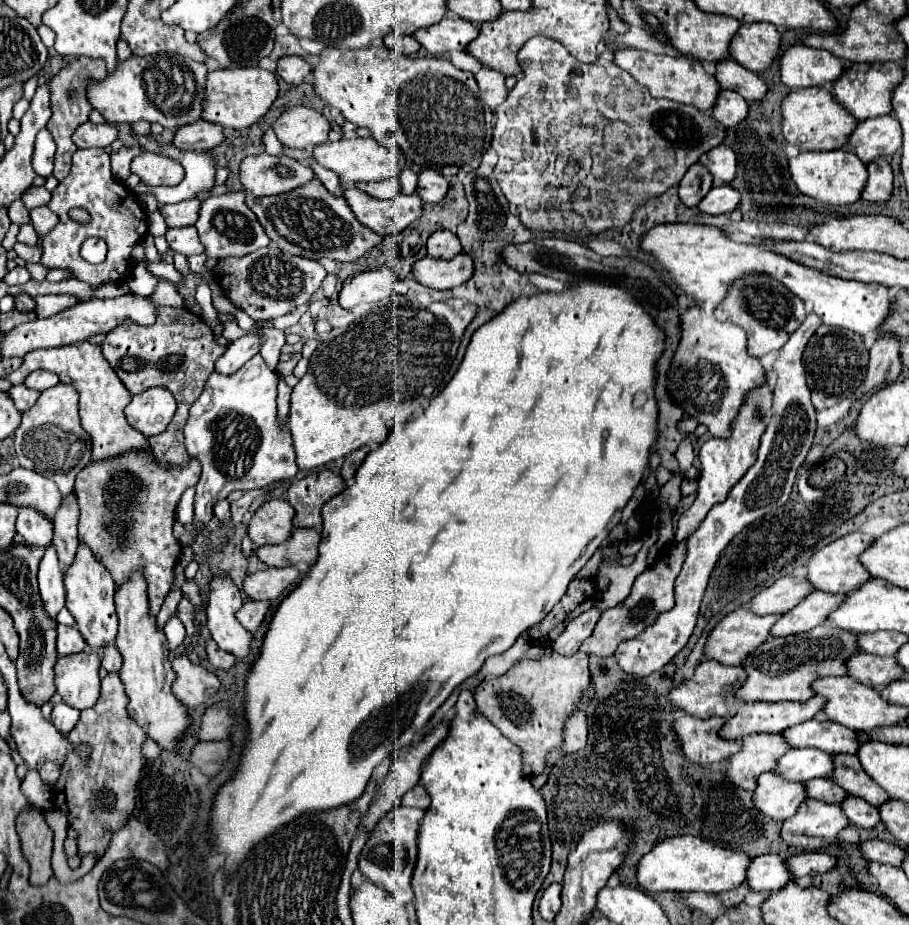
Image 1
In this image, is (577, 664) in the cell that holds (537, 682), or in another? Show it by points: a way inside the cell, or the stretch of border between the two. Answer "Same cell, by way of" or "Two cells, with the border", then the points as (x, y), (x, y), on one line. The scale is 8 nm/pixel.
Same cell, by way of (559, 679)

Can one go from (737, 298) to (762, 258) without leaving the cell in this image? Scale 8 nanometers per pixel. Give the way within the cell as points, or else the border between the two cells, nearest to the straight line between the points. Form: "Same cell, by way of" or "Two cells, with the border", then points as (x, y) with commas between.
Two cells, with the border (718, 305), (725, 300), (730, 285), (746, 275), (767, 275), (773, 277), (781, 284), (784, 284), (785, 288), (788, 288), (789, 291)

